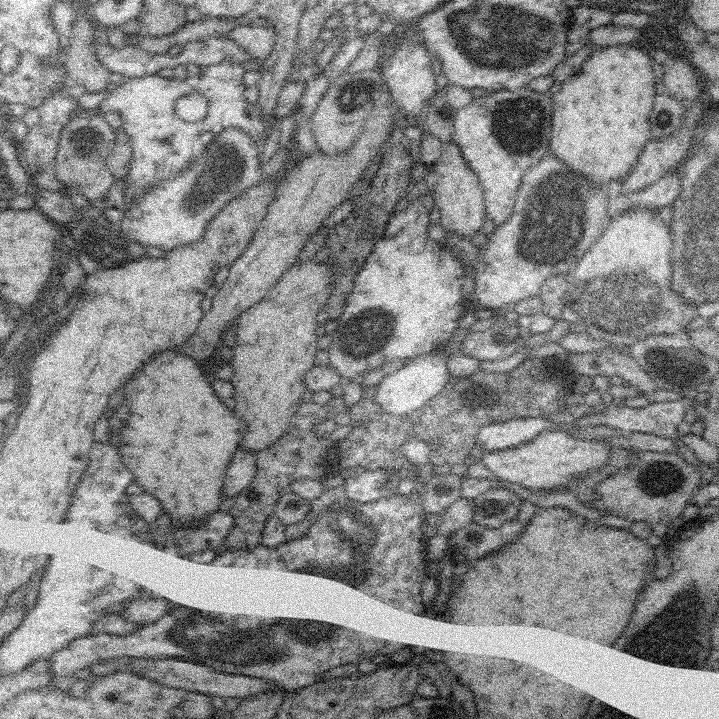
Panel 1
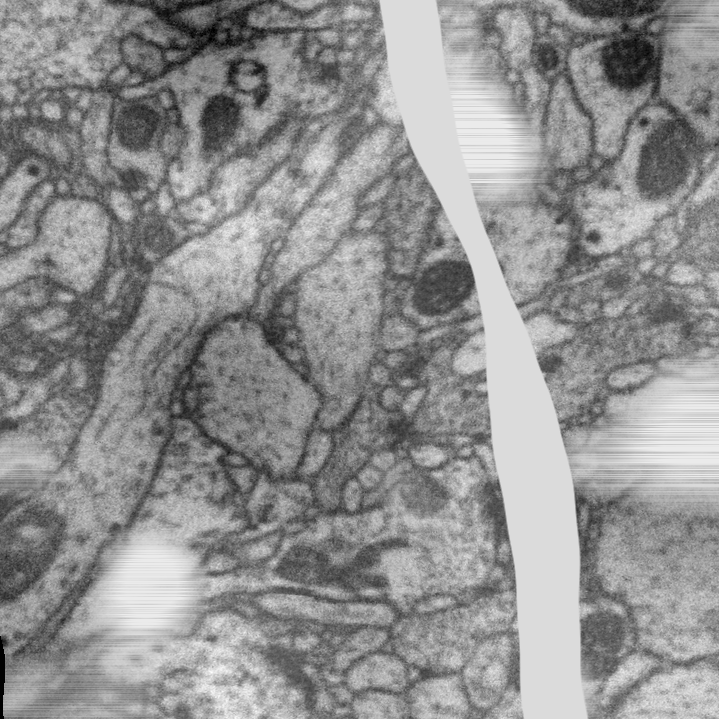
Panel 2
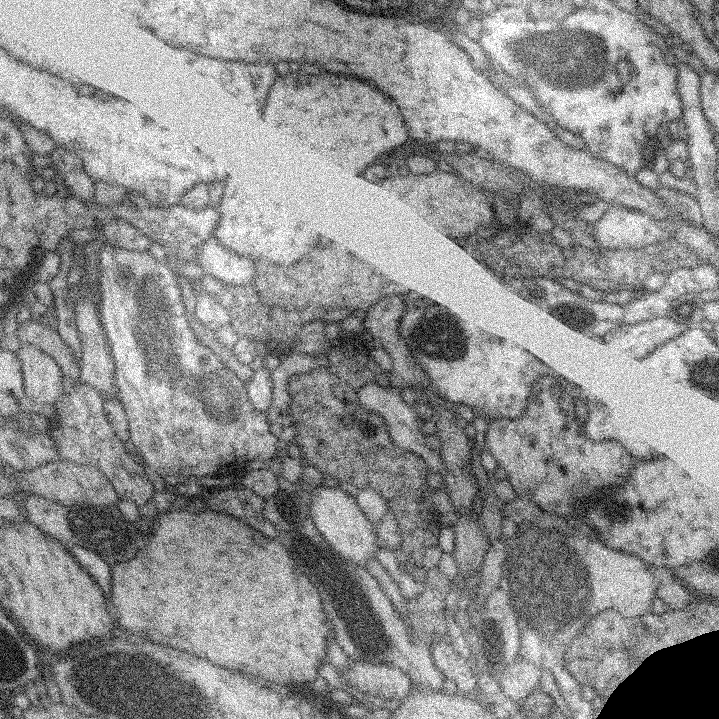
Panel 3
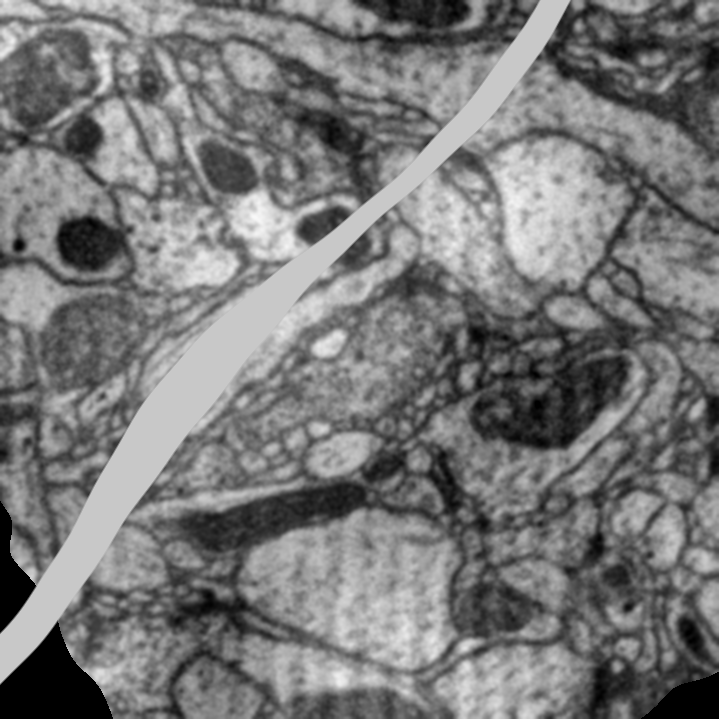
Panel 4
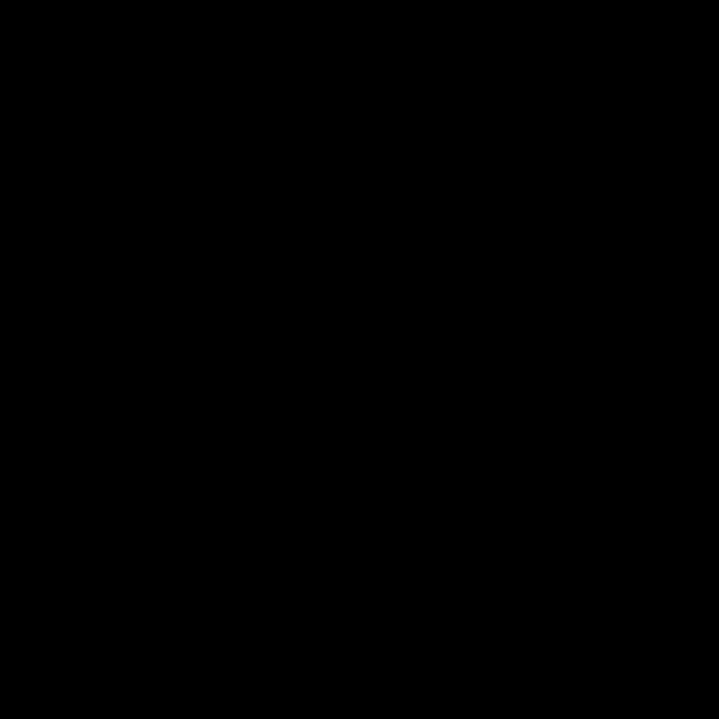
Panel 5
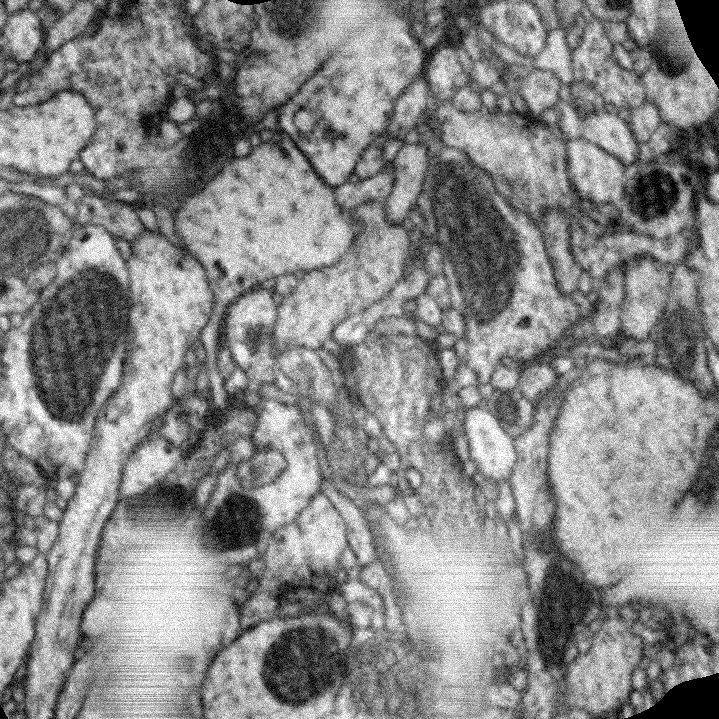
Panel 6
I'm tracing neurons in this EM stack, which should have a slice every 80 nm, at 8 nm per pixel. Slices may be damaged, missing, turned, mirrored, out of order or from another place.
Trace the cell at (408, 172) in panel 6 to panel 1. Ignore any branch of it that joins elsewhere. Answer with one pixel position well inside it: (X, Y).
(239, 473)

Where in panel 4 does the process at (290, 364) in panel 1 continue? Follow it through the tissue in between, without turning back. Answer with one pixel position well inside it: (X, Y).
(454, 234)

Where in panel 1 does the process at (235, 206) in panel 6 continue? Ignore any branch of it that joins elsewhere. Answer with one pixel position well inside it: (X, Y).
(173, 434)

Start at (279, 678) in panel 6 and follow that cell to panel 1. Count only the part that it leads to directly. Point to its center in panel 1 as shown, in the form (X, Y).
(600, 116)

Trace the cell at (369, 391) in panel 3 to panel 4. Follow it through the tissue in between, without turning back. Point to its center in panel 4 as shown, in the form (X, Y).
(330, 346)

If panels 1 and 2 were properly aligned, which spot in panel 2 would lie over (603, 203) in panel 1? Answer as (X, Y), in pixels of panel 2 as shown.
(716, 139)

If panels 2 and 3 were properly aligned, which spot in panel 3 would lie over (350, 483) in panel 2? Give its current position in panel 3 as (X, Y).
(213, 313)

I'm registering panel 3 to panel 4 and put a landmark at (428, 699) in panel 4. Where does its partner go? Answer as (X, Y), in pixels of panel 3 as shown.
(104, 634)

